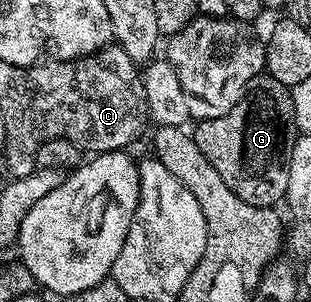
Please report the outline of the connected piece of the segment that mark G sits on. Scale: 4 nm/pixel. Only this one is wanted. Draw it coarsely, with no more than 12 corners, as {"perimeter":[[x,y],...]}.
{"perimeter":[[262,75],[191,135],[239,199],[285,200],[290,86]]}

